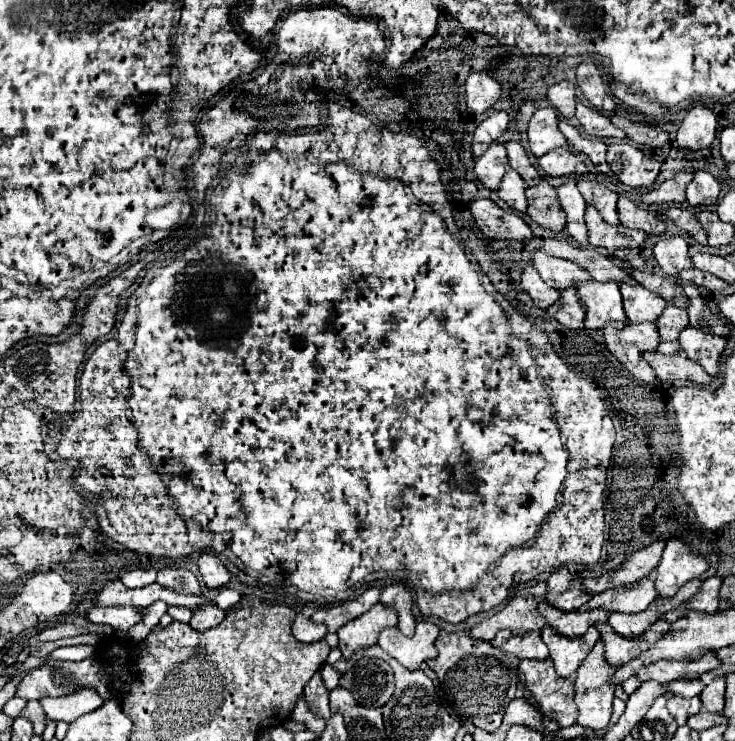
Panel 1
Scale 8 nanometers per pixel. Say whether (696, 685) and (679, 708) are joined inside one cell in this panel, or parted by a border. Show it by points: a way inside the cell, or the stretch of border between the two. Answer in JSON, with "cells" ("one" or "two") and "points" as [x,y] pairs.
{"cells":"two","points":[[667,696],[681,696],[682,698],[690,699],[694,698],[694,696],[699,695]]}

